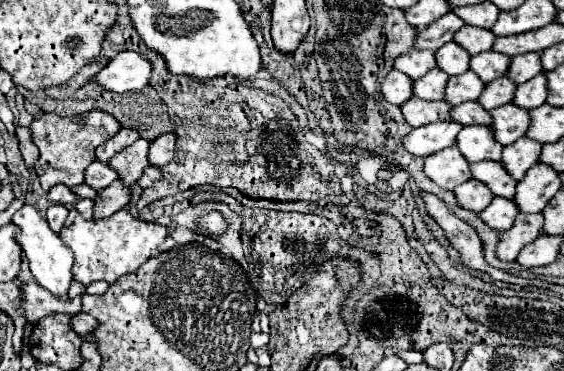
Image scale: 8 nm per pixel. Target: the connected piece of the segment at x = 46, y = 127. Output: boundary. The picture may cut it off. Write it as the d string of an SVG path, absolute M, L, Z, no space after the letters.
M95 108L79 116L57 116L51 112L41 112L39 116L35 116L29 128L33 134L33 142L41 152L35 172L39 176L41 188L47 192L55 184L67 184L69 188L83 184L83 172L87 170L87 164L95 160L95 148L113 138L121 130L121 124L109 112Z

